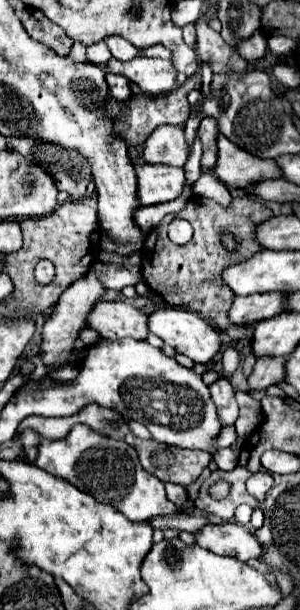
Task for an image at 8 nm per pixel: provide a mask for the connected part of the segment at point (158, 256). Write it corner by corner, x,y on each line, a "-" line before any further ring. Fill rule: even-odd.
193,195
177,215
181,219
187,219
193,225
193,239
189,243
175,245
169,241
167,225
171,217
165,217
155,229
147,233
145,245
141,251
141,271
147,285
171,307
181,307
181,309
201,313
219,329
231,327
227,319
227,311
235,295
227,285
223,285
221,271
223,267
249,259
257,251
263,250
254,241
255,229
259,221
269,219
271,215
273,215
271,209
257,199
241,197
241,199
235,199
231,207
221,207
219,203
207,197
-
225,232
231,232
237,239
236,251
227,251
223,247
220,237

